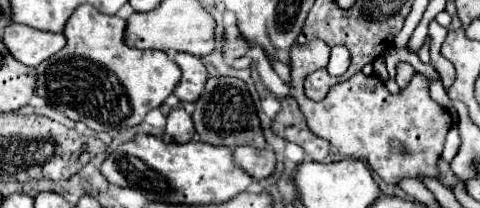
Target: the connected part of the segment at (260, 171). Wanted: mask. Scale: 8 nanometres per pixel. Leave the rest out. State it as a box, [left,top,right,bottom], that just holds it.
[235,145,275,181]

